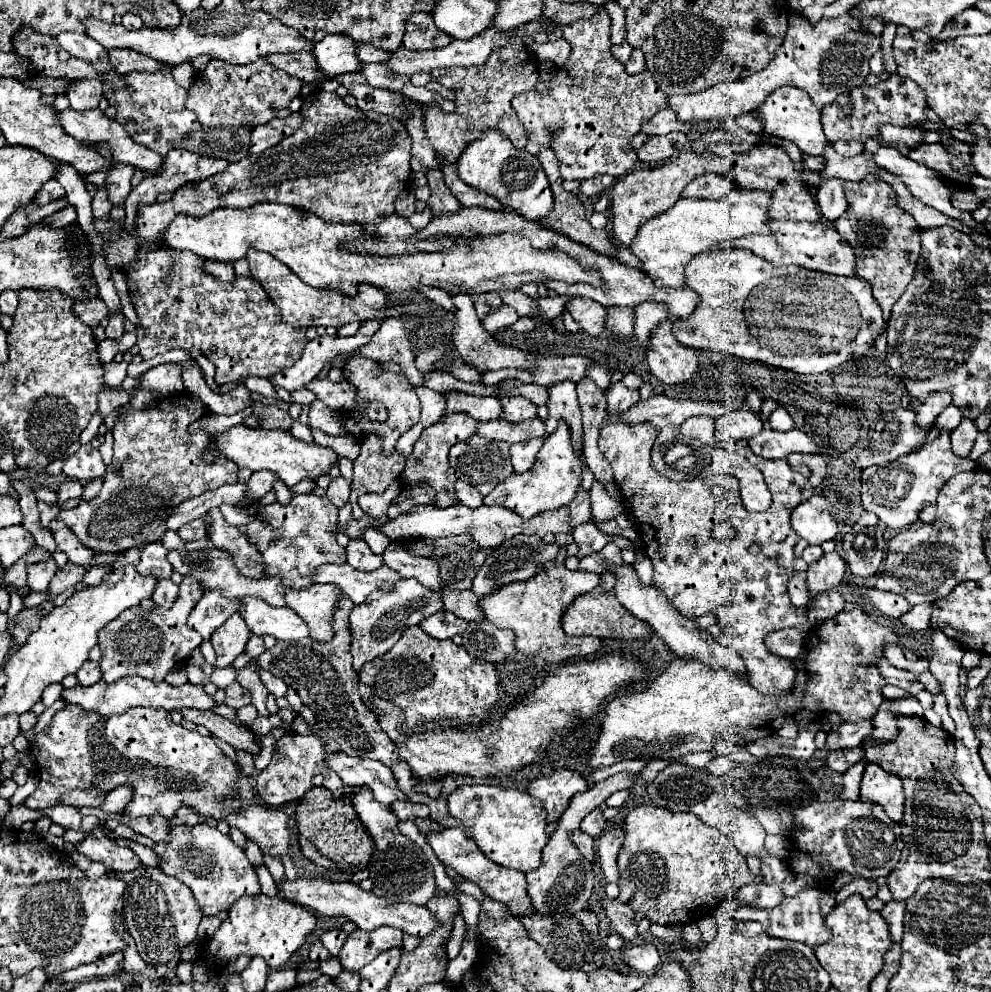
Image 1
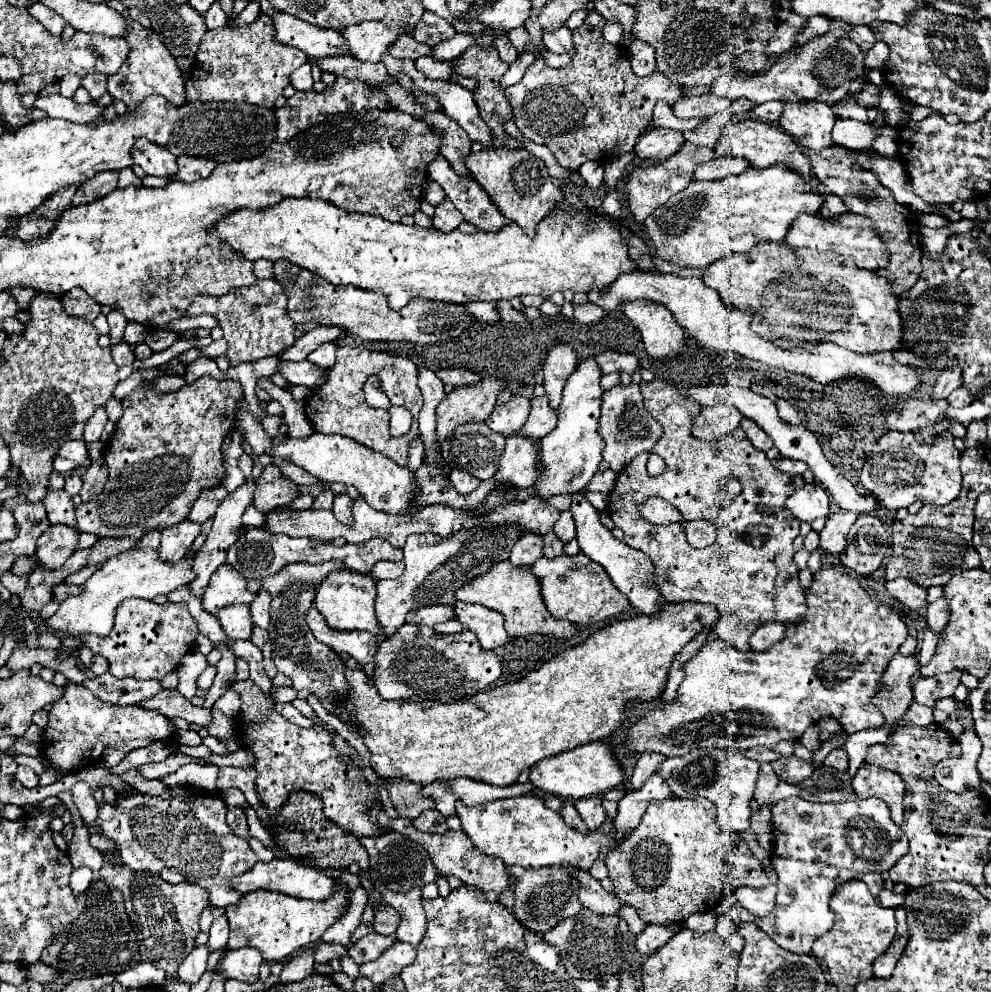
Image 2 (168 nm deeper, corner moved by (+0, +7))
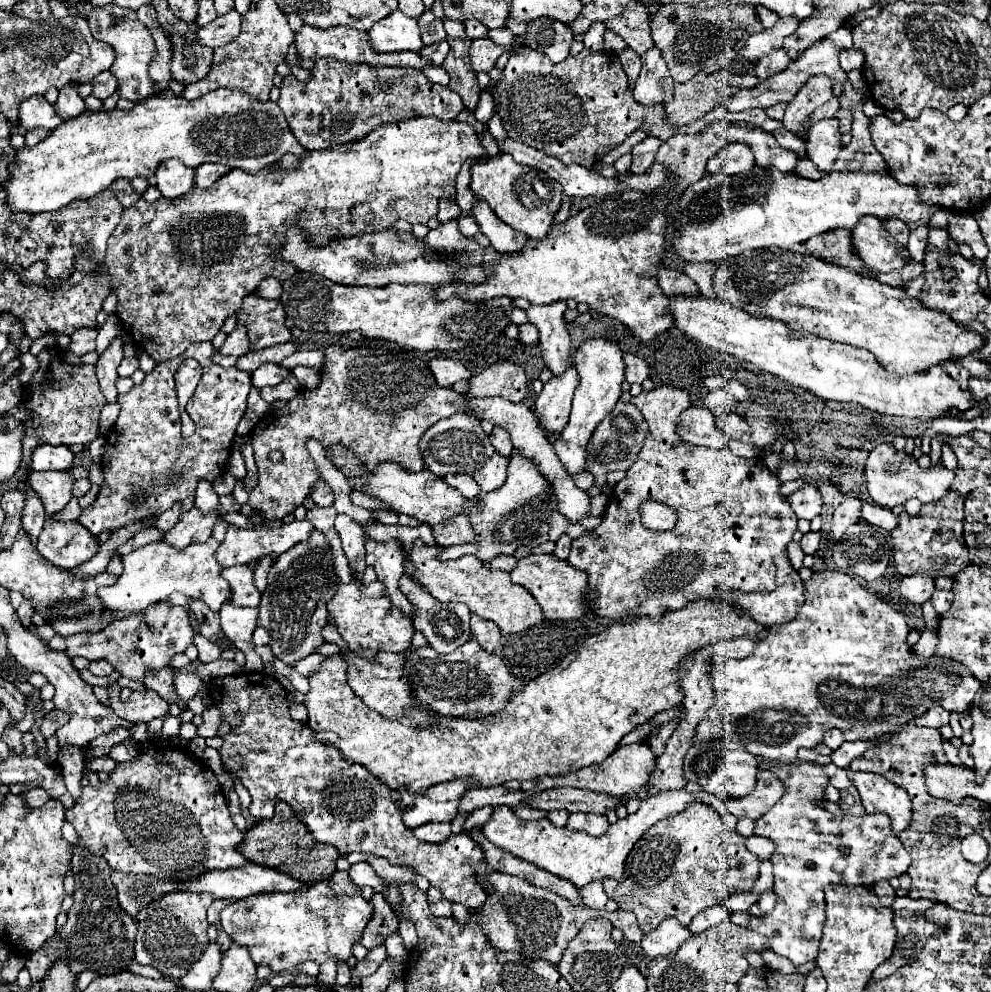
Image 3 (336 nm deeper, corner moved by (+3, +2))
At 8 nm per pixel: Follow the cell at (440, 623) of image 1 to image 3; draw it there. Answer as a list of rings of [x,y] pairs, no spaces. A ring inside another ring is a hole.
[[[365,543],[367,549],[367,565],[371,565],[377,573],[377,581],[381,581],[387,587],[391,603],[403,611],[403,615],[409,615],[413,619],[417,615],[417,609],[413,609],[413,603],[399,591],[399,577],[403,575],[403,559],[401,551],[393,547],[393,543]]]

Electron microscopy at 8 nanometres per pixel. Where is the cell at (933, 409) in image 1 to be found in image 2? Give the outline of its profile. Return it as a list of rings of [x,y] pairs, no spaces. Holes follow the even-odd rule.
[[[954,366],[952,370],[944,370],[938,376],[938,382],[936,382],[934,392],[932,392],[932,400],[946,400],[950,396],[950,392],[960,388],[960,386],[962,386],[962,370],[960,370],[960,366]]]

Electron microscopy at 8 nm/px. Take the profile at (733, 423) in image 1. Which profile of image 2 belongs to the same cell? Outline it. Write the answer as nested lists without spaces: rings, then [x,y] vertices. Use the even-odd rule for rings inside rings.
[[[732,404],[702,408],[692,422],[692,434],[700,440],[720,440],[740,426],[744,416]]]

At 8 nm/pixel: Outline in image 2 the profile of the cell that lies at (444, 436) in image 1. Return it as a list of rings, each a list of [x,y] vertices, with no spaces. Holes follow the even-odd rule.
[[[486,376],[476,386],[460,386],[454,388],[450,394],[446,394],[446,398],[440,402],[436,412],[438,442],[448,438],[448,434],[458,424],[484,422],[492,414],[496,406],[496,398],[504,388],[508,388],[504,380]]]

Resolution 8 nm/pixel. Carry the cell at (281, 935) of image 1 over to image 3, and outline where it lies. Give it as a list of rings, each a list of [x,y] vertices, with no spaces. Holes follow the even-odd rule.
[[[335,871],[335,875],[327,881],[317,881],[305,885],[305,891],[297,893],[259,893],[245,899],[239,899],[221,911],[221,929],[231,937],[233,943],[245,945],[251,953],[255,965],[267,965],[275,973],[291,973],[297,963],[313,959],[323,963],[329,957],[337,957],[337,961],[347,961],[353,953],[351,947],[361,939],[361,933],[371,919],[373,907],[359,893],[359,887],[351,883],[347,871]]]

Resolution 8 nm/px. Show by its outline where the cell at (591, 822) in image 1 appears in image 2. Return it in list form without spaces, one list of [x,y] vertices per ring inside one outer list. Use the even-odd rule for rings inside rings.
[[[590,796],[590,798],[582,798],[578,800],[576,804],[576,810],[580,814],[580,818],[584,820],[584,824],[590,828],[590,830],[596,830],[604,824],[606,820],[606,810],[602,808],[602,802],[598,796]]]

